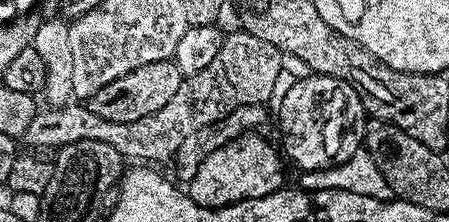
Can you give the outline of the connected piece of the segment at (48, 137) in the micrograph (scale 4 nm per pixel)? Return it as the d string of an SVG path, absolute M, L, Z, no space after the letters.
M243 30L228 32L223 37L214 62L192 76L185 76L182 86L178 86L178 94L174 94L174 98L170 98L162 110L146 118L138 118L138 122L109 122L94 114L94 110L90 110L84 102L48 106L45 112L44 109L37 111L30 126L26 126L22 140L29 148L53 150L65 148L74 142L106 142L106 146L114 146L114 150L132 162L168 162L190 134L212 126L232 110L237 110L238 106L263 104L270 101L272 95L275 97L276 83L280 80L284 63L285 57L270 46L270 42L262 42L262 38L254 38L254 34Z

